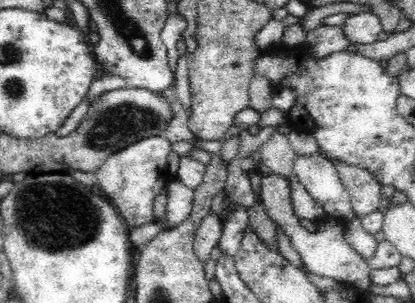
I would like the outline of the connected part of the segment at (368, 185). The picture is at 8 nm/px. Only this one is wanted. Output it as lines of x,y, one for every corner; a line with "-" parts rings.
343,162
333,164
341,176
343,186
349,190
351,204
359,220
363,220
371,212
379,212
383,196
381,196
381,184
373,178
373,174
357,166
345,166

